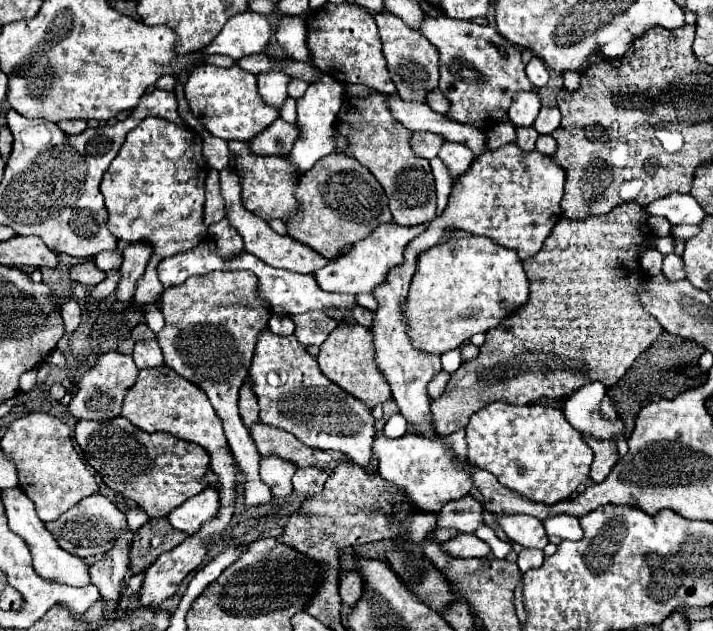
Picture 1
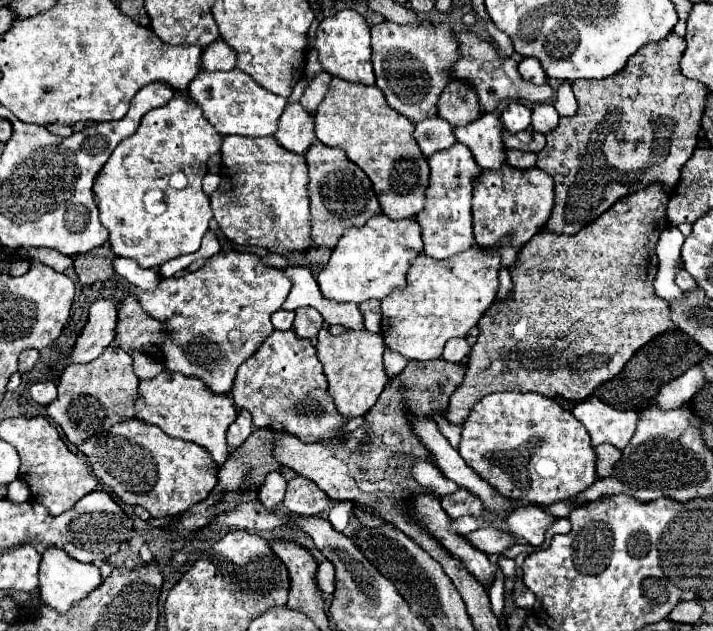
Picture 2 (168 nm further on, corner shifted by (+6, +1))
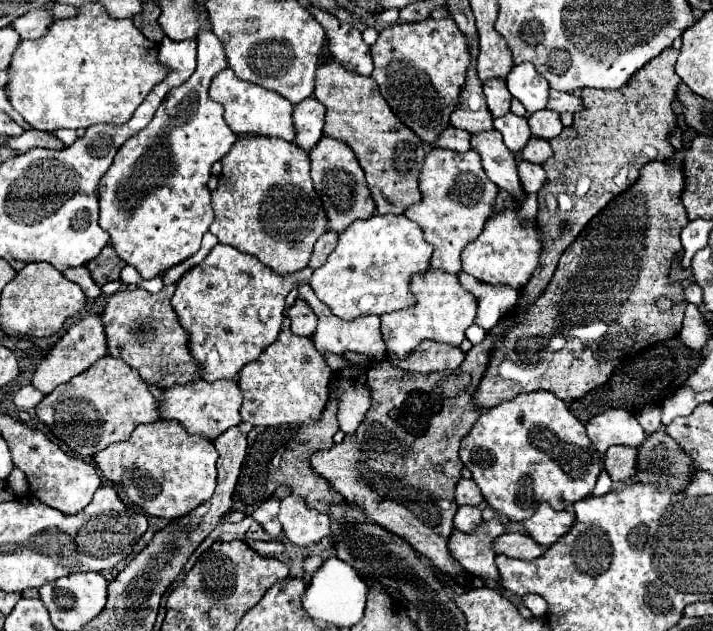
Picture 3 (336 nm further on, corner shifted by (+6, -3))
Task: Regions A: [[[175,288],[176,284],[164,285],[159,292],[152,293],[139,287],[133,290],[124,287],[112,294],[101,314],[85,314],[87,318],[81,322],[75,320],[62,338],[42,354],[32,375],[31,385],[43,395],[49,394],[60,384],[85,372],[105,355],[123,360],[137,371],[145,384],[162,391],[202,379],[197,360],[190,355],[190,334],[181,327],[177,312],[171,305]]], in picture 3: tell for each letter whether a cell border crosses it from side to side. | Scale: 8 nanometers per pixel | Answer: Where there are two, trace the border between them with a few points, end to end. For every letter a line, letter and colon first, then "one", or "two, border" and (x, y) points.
A: two, border (99, 314), (100, 322), (104, 328), (106, 352), (108, 354)

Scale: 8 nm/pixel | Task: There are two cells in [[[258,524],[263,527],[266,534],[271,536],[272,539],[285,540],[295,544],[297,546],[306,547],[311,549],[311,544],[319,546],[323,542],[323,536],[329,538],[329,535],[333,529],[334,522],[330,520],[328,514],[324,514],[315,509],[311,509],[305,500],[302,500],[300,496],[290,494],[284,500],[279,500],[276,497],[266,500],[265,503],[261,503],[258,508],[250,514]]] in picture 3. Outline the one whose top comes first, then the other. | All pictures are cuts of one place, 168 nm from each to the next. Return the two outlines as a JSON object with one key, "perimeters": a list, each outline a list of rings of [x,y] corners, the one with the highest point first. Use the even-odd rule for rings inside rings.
{"perimeters":[[[[290,494],[284,500],[280,500],[280,509],[278,512],[278,521],[281,523],[283,540],[291,542],[297,546],[306,547],[311,549],[311,544],[319,546],[323,542],[323,536],[329,538],[329,535],[333,529],[334,522],[330,520],[328,514],[324,514],[315,509],[311,509],[305,500],[302,500],[300,496]]],[[[276,497],[261,503],[250,516],[263,527],[266,534],[272,539],[283,540],[281,523],[278,521],[278,512],[280,509],[280,500]]]]}

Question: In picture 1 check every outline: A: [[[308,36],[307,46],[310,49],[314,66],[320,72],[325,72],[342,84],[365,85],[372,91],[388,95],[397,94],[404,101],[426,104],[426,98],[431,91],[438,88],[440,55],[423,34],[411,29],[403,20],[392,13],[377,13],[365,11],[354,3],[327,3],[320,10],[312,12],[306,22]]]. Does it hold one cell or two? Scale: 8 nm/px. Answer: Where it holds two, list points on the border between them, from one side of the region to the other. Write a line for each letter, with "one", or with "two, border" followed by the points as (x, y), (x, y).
A: two, border (374, 14), (373, 17), (387, 72), (396, 93)

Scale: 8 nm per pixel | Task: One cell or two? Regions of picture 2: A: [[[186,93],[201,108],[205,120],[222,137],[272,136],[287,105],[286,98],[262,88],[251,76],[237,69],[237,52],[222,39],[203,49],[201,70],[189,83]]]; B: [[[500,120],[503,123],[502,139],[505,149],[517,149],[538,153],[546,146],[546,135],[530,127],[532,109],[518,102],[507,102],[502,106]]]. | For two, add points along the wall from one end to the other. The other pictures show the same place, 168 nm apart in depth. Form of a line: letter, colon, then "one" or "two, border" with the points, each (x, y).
A: two, border (201, 69), (219, 70), (236, 69)
B: two, border (530, 128), (515, 132), (504, 129)

